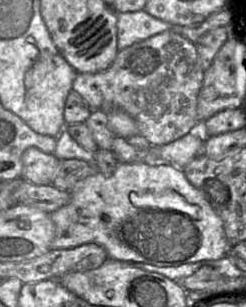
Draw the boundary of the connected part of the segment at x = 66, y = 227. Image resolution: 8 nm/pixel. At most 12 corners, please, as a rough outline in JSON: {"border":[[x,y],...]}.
{"border":[[173,164],[97,171],[50,213],[51,249],[173,267],[227,257]]}

